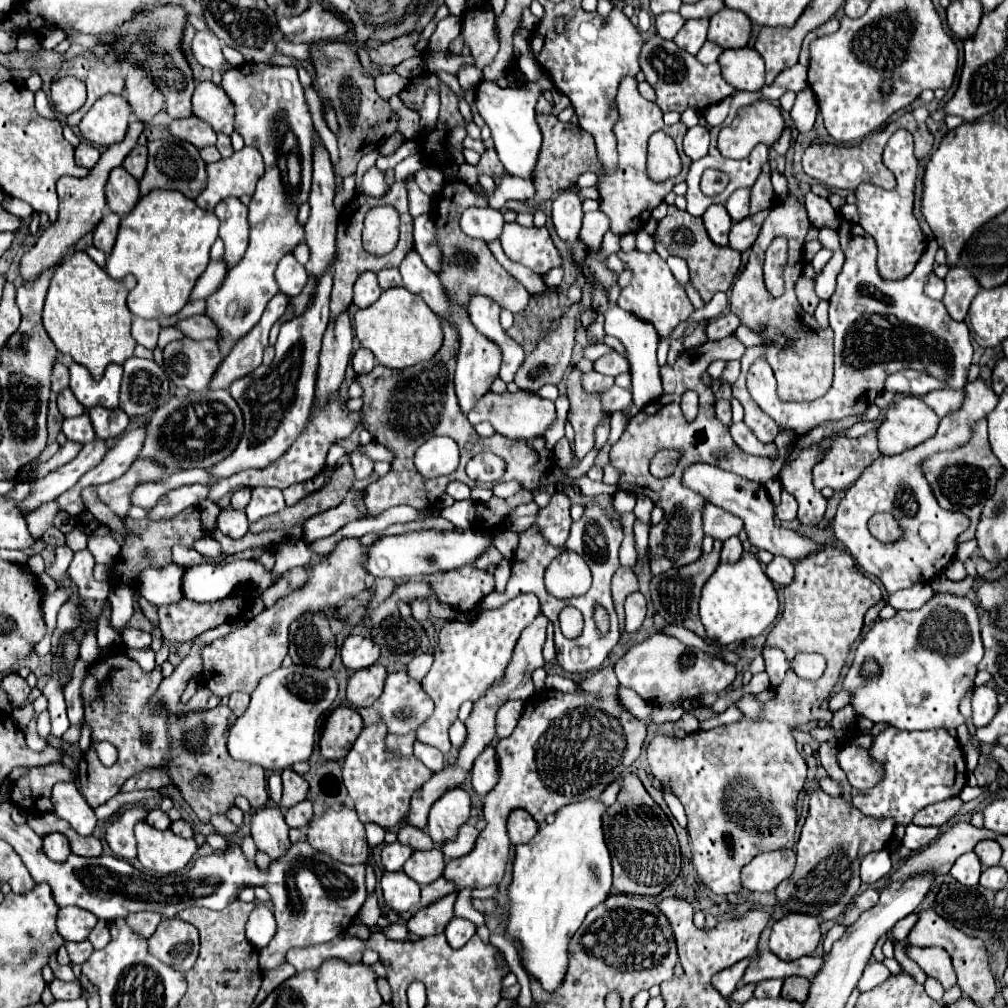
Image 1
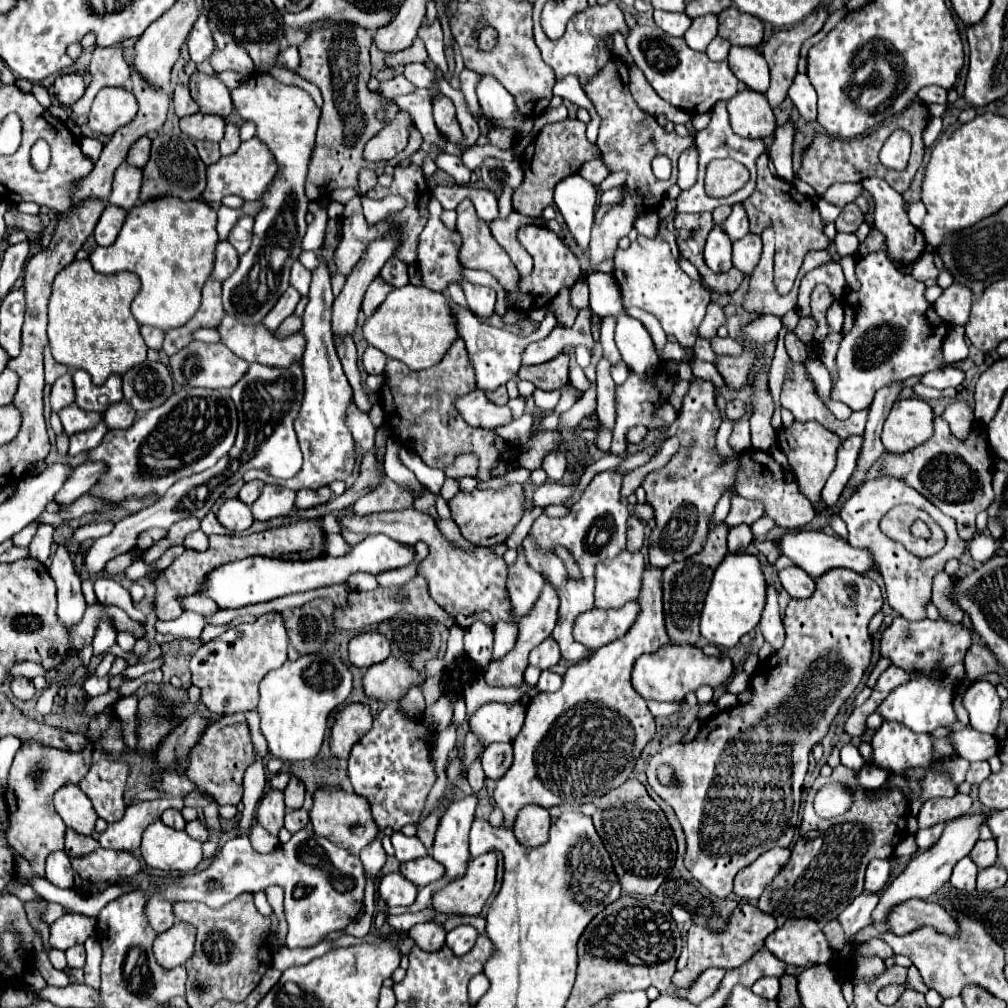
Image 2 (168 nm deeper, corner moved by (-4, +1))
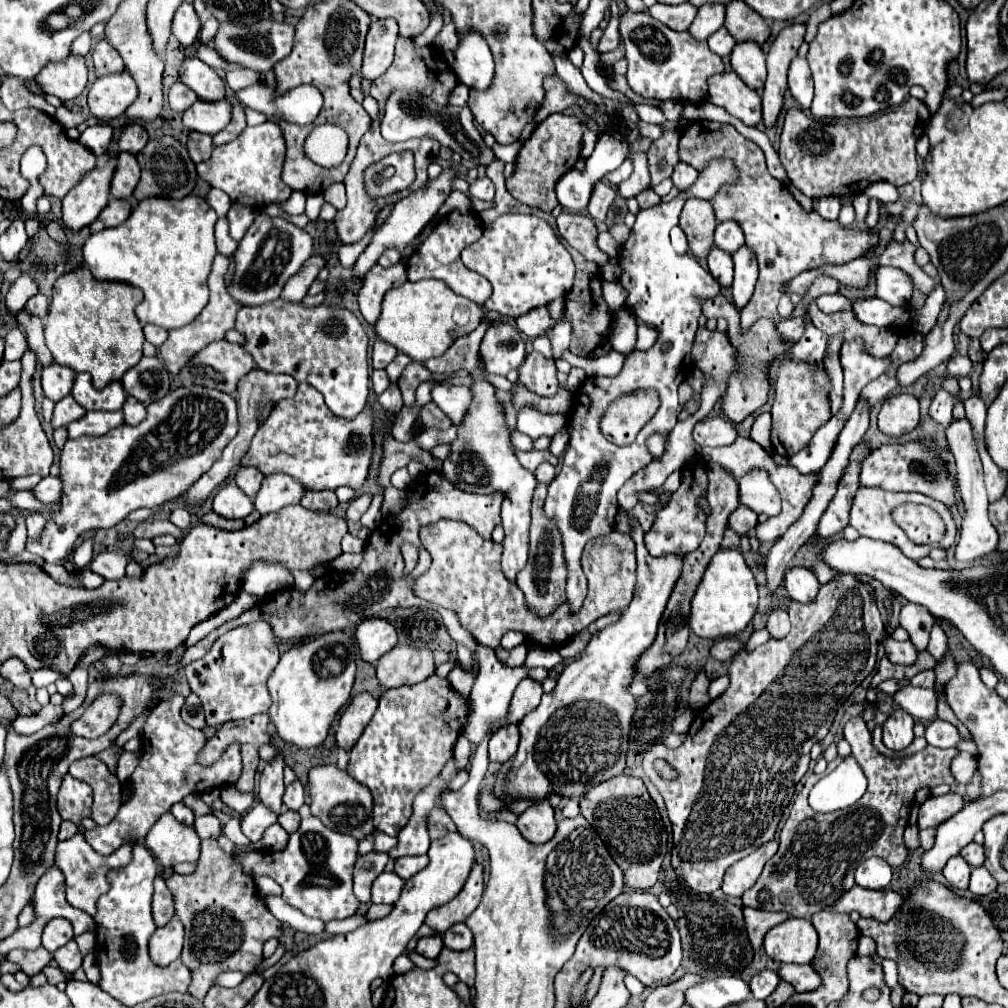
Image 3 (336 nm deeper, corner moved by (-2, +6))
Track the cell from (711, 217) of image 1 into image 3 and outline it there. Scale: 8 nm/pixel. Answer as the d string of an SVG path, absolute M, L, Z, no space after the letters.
M713 247L707 257L707 265L709 265L709 271L715 277L715 281L723 289L729 289L733 283L733 261L731 261L729 253L721 253L721 249Z

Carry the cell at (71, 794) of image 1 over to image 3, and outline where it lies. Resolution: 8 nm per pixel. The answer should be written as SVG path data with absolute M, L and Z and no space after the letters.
M65 775L61 789L59 789L59 815L67 821L81 823L81 819L89 817L89 805L91 805L91 789L83 781L77 781L71 775Z

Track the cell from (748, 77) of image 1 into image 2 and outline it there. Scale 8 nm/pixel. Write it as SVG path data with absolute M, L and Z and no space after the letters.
M733 46L729 56L727 56L727 62L729 62L731 72L739 78L739 82L743 82L747 88L751 88L755 92L759 92L759 90L763 90L763 94L767 92L767 88L769 88L769 66L757 48L741 48L741 46L735 48Z

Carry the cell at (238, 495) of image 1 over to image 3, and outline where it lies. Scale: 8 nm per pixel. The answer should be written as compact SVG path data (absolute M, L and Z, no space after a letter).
M241 467L237 473L235 473L235 483L241 487L243 493L247 493L251 499L255 497L255 493L259 491L261 487L261 481L263 481L263 473L255 467Z

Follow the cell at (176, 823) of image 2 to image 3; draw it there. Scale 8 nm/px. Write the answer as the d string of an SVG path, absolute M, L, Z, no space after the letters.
M177 803L177 805L173 805L171 813L175 815L175 819L177 819L177 821L181 821L181 823L185 823L185 825L193 825L193 819L195 819L195 815L193 815L193 811L191 811L187 805L183 805L183 803Z

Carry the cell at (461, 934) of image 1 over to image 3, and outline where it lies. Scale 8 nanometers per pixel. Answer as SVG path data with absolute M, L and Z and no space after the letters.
M457 923L443 933L443 945L451 951L467 951L473 947L471 931L465 923Z

